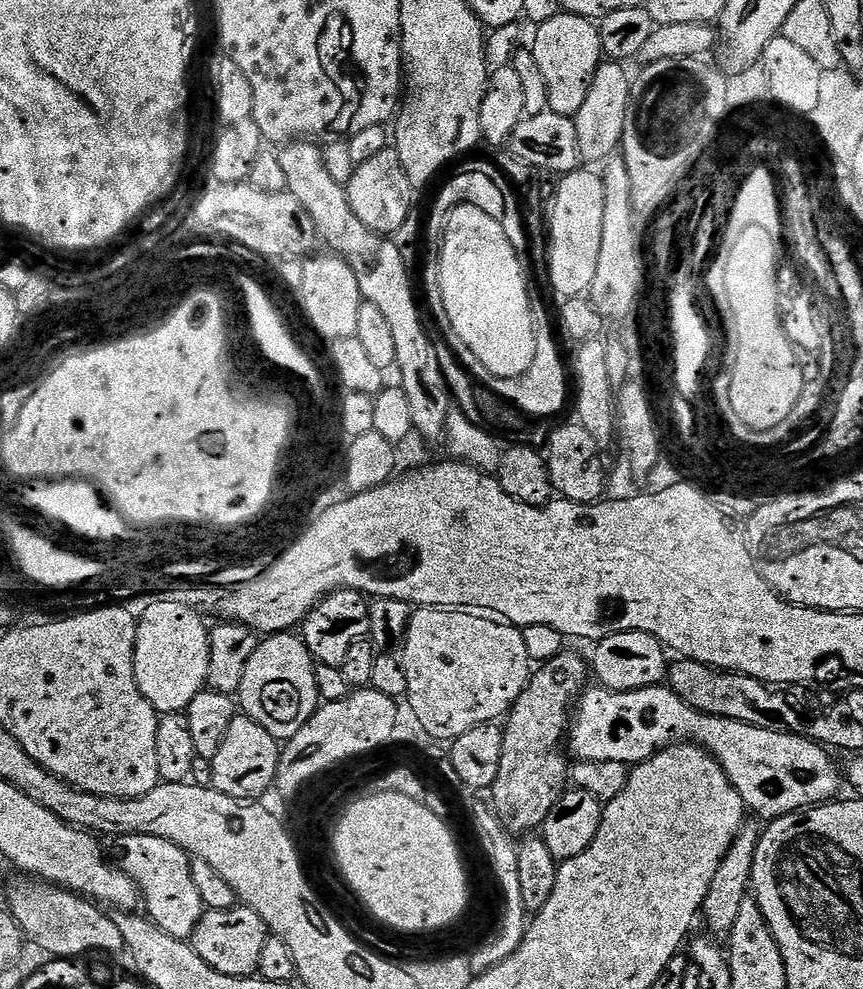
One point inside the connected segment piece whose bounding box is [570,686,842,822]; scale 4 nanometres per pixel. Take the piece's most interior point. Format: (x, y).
(776, 773)

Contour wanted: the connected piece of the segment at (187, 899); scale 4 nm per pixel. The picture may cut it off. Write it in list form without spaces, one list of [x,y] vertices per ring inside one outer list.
[[[121,836],[115,841],[118,867],[140,887],[143,907],[146,915],[152,923],[157,924],[166,934],[170,934],[176,940],[187,941],[193,930],[198,926],[201,914],[206,911],[202,897],[194,887],[192,877],[192,860],[187,852],[183,852],[174,842],[166,842],[166,838],[154,838],[153,836]]]

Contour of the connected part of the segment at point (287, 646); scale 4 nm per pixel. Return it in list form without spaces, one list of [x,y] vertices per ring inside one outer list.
[[[292,632],[268,634],[261,639],[258,650],[246,662],[238,704],[243,715],[258,722],[277,740],[291,740],[320,707],[320,687],[316,681],[316,661],[299,635]]]

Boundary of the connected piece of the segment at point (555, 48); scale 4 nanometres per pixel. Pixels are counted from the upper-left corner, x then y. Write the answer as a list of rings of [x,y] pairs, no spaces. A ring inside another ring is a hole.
[[[560,11],[554,18],[550,18],[550,22],[542,22],[535,25],[534,32],[536,37],[530,41],[530,47],[534,54],[534,62],[538,62],[538,70],[542,70],[542,78],[546,78],[546,94],[548,95],[548,107],[553,112],[562,114],[563,116],[575,117],[578,110],[582,110],[582,102],[586,102],[586,94],[590,94],[590,86],[594,82],[594,74],[598,70],[598,66],[602,62],[602,53],[600,51],[600,29],[596,20],[587,20],[585,16],[575,16],[569,12]]]

